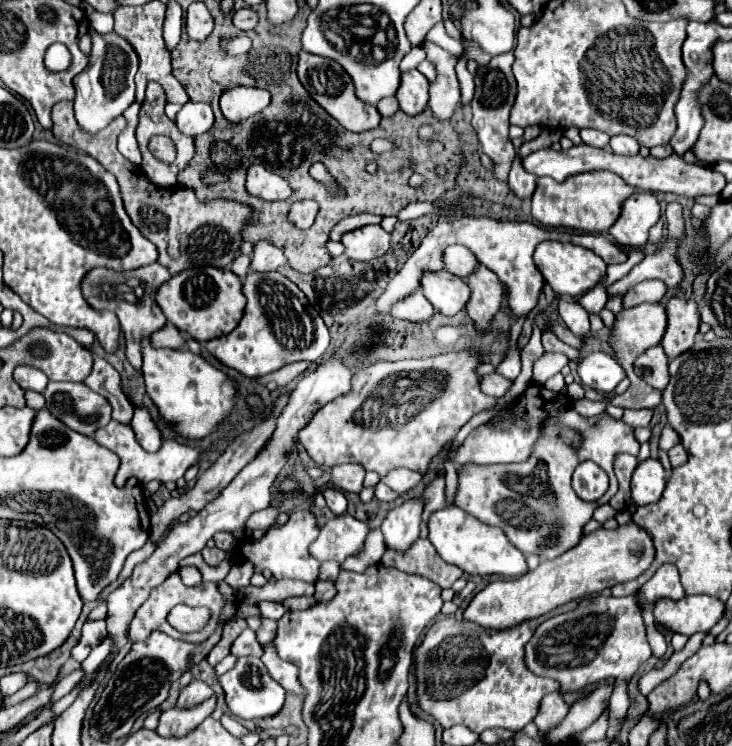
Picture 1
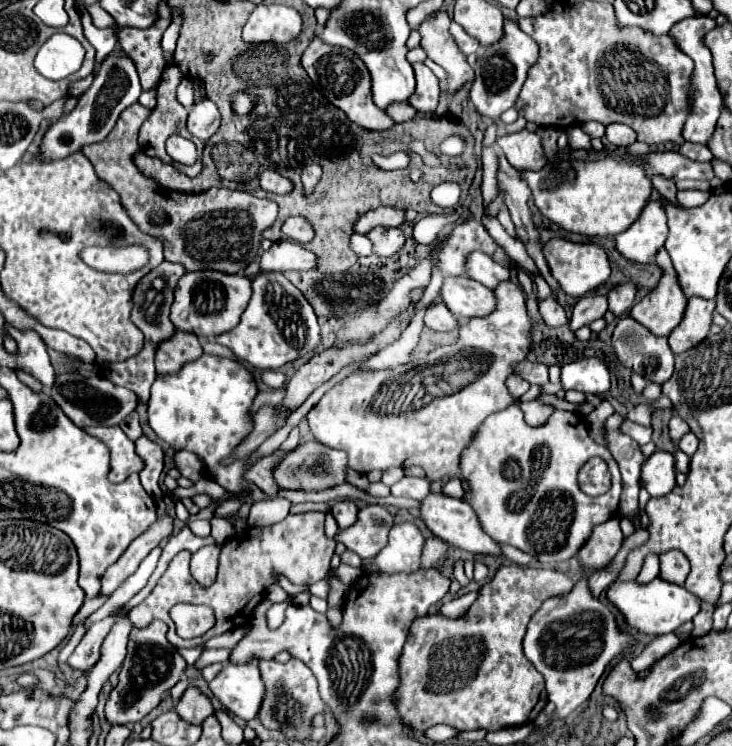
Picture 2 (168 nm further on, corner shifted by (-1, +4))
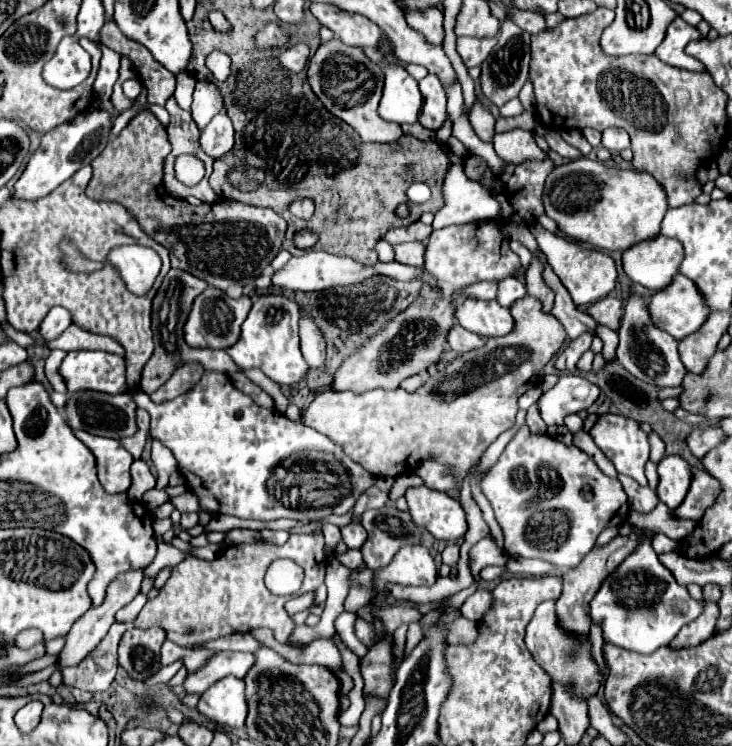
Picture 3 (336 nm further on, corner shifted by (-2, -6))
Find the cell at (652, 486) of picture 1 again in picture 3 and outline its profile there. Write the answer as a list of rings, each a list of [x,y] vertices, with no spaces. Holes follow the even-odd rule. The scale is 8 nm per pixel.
[[[666,456],[658,464],[660,484],[656,488],[658,498],[672,510],[682,504],[690,482],[692,482],[692,466],[682,456]]]

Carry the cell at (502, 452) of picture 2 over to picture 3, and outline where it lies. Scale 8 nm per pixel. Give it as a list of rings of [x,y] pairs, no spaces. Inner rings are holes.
[[[526,426],[518,430],[518,434],[510,440],[506,450],[498,458],[498,462],[480,480],[480,488],[484,496],[490,500],[496,522],[502,528],[506,554],[514,558],[540,558],[556,564],[558,568],[578,566],[580,560],[588,554],[588,550],[592,550],[592,546],[596,544],[598,534],[606,528],[619,527],[627,519],[630,511],[628,497],[622,484],[616,478],[608,478],[586,452],[582,452],[576,446],[566,446],[554,440],[552,436],[534,436],[528,432]],[[540,484],[560,486],[560,492],[552,496],[548,508],[536,510],[534,502],[540,500]]]

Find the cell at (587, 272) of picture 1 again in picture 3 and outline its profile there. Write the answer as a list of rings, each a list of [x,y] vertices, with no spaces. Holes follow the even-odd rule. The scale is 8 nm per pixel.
[[[536,222],[536,226],[530,226],[530,230],[536,236],[538,246],[544,252],[548,266],[554,270],[554,274],[566,286],[566,290],[570,292],[570,296],[572,296],[572,300],[574,300],[576,306],[588,306],[588,304],[592,304],[592,302],[608,296],[614,290],[618,272],[616,272],[614,260],[608,254],[604,254],[600,250],[584,248],[582,244],[572,242],[572,240],[568,240],[564,236],[556,236],[556,234],[544,230],[538,222]]]

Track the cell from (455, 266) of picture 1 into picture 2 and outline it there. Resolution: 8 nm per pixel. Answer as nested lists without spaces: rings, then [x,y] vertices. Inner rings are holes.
[[[471,252],[467,256],[467,276],[485,284],[487,288],[495,288],[499,282],[509,280],[511,272],[499,264],[495,264],[487,254],[483,252]]]

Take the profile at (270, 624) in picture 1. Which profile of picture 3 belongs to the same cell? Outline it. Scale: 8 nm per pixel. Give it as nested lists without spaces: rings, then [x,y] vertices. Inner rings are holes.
[[[226,676],[212,684],[198,702],[198,712],[218,724],[242,728],[248,706],[244,696],[244,682],[236,676]]]

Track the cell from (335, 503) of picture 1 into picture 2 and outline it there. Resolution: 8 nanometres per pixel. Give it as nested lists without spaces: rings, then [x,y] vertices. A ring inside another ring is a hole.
[[[337,500],[331,508],[339,528],[347,528],[357,520],[357,506],[353,500]]]

